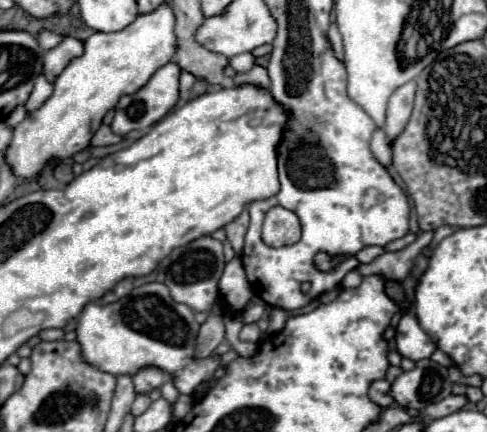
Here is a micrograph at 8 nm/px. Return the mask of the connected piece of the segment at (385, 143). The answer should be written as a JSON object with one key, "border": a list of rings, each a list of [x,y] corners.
{"border":[[[381,128],[375,130],[373,140],[371,140],[371,152],[373,156],[387,168],[391,166],[391,140],[385,136],[385,132]]]}

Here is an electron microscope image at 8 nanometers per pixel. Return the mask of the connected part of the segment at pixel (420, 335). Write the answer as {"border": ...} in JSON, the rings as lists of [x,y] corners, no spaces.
{"border":[[[407,312],[401,316],[395,332],[395,344],[399,354],[405,358],[411,358],[413,362],[429,358],[435,352],[435,344],[421,330],[417,316],[413,312]]]}

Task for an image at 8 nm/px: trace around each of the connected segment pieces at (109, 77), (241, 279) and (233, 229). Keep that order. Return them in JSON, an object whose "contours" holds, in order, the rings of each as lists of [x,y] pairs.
{"contours":[[[[167,2],[149,14],[139,14],[133,24],[119,32],[91,34],[85,40],[83,56],[71,60],[71,64],[55,80],[51,98],[13,130],[7,162],[15,176],[31,180],[53,160],[71,158],[75,152],[87,148],[107,110],[115,108],[121,96],[143,88],[157,68],[173,60],[175,52],[175,14]]],[[[233,258],[225,266],[225,272],[219,280],[219,292],[221,292],[221,298],[225,300],[225,304],[235,312],[241,312],[243,306],[253,296],[253,290],[245,278],[245,270],[243,270],[243,264],[239,258]]],[[[243,210],[241,216],[237,216],[233,222],[225,224],[223,230],[227,234],[227,240],[231,242],[233,250],[235,250],[235,256],[241,256],[241,250],[243,250],[243,238],[245,238],[245,232],[247,232],[247,226],[249,226],[249,212]]]]}

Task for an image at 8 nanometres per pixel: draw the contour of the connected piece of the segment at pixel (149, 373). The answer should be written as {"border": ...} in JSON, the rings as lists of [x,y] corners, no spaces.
{"border":[[[143,368],[133,376],[137,394],[149,394],[151,390],[159,388],[163,382],[165,382],[165,372],[159,368]]]}

